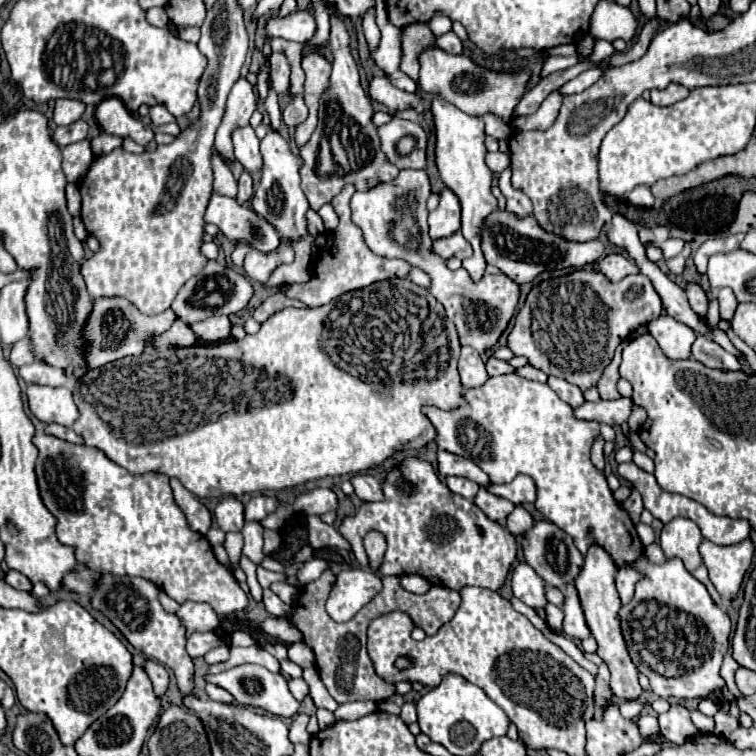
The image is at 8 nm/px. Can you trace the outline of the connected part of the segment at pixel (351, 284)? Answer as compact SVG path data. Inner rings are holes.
M345 186L341 190L341 194L337 194L331 202L331 206L335 208L335 212L339 214L339 226L335 230L335 234L331 234L327 238L327 244L325 244L325 250L321 252L321 260L323 260L323 254L331 256L329 264L325 266L315 266L313 274L311 274L311 280L305 282L305 284L291 284L289 290L285 292L289 298L295 298L295 300L301 300L303 304L311 306L311 308L317 308L317 306L323 306L327 302L331 302L333 298L345 294L345 292L351 292L351 290L359 290L359 288L365 288L373 282L381 282L381 280L391 280L391 278L409 278L409 272L411 272L411 266L409 262L405 262L403 259L388 259L381 258L377 254L373 254L367 244L363 242L363 236L361 236L361 230L351 222L351 210L349 210L349 198L351 194L355 192L353 186Z

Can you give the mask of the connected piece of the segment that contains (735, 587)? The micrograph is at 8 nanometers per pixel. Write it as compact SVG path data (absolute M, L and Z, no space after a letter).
M703 540L699 546L703 564L709 570L709 578L723 600L733 600L741 588L743 576L753 560L753 544L751 540L733 544L733 546L717 546L709 540Z

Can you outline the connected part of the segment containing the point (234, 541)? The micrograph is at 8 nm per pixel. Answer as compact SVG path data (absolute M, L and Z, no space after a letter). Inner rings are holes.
M229 532L225 536L223 548L229 554L229 566L227 568L233 572L235 568L239 568L239 558L241 558L241 548L243 548L243 536L241 536L241 532Z

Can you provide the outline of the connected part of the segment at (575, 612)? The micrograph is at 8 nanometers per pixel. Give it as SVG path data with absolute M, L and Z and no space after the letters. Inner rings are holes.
M569 584L565 588L563 612L565 612L565 620L563 620L563 632L565 632L565 636L575 638L575 640L587 638L589 636L589 628L585 624L583 610L581 610L581 604L579 604L579 598L577 598L577 590L575 590L573 584Z

